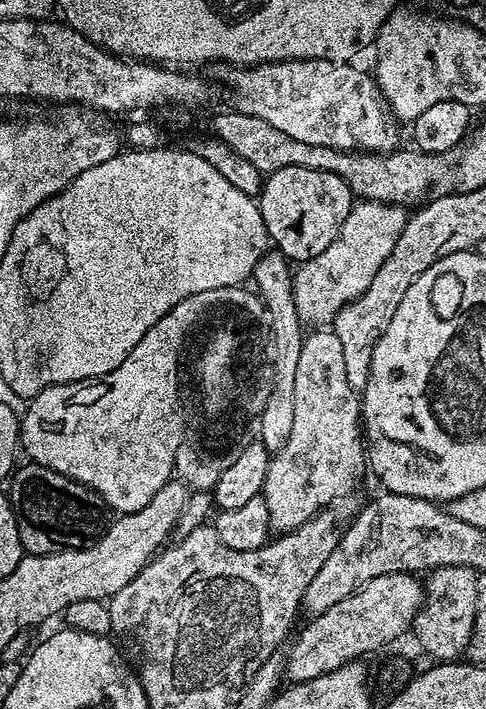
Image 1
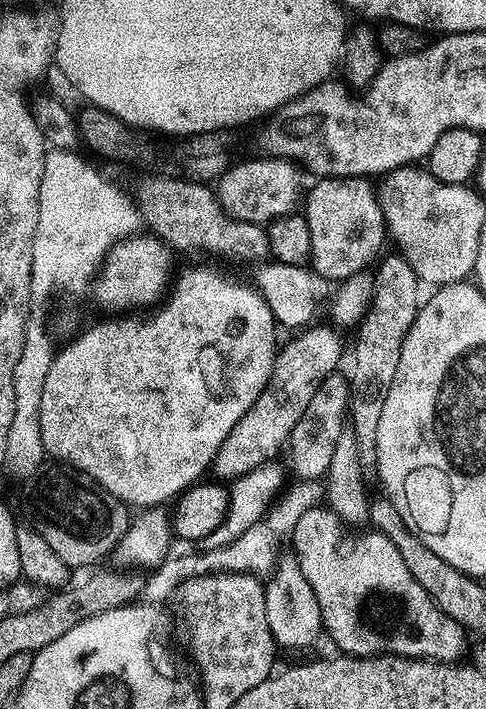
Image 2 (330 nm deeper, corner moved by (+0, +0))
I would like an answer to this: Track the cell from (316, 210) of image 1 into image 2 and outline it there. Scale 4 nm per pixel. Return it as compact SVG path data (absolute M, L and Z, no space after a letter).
M329 176L315 183L309 192L307 189L302 204L302 215L310 226L310 268L321 281L343 282L365 271L381 255L380 247L386 241L384 211L380 209L380 198L371 179Z

